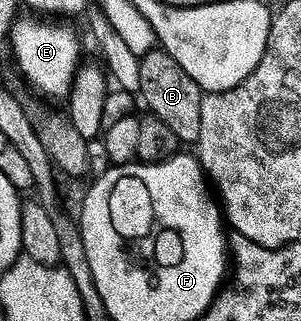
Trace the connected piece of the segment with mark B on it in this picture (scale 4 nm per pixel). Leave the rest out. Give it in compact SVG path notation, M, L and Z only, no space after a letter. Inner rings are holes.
M153 48L150 52L139 55L138 68L140 91L139 97L144 97L147 113L158 116L162 124L167 124L178 136L182 144L195 144L198 131L202 128L202 100L205 92L198 83L182 70L177 60L161 48Z

